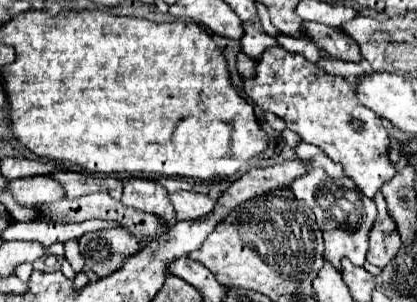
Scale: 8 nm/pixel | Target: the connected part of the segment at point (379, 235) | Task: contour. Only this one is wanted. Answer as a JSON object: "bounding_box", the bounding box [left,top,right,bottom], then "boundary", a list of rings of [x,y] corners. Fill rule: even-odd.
{"bounding_box":[369,195,401,269],"boundary":[[[377,195],[375,203],[379,209],[379,215],[369,233],[369,263],[383,269],[399,255],[401,239],[397,233],[397,225],[385,207],[385,199]]]}

